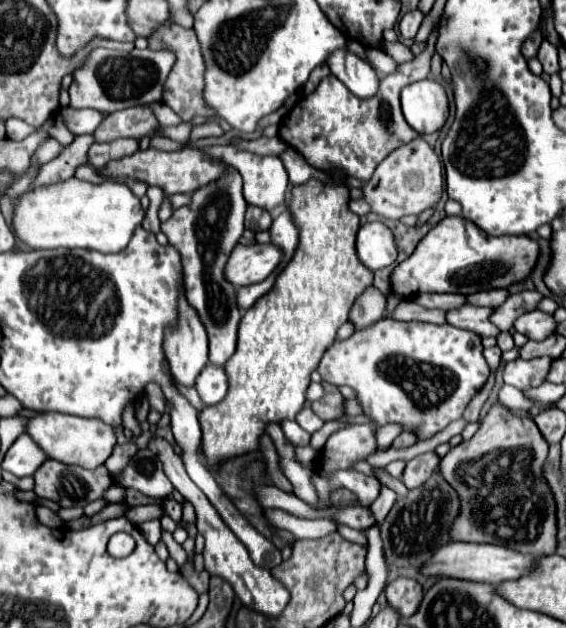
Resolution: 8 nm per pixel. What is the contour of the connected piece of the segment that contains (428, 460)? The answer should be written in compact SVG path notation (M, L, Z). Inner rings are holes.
M426 452L426 454L420 454L420 456L414 456L406 468L404 468L404 474L402 474L402 482L412 490L412 488L418 488L422 486L434 472L436 468L440 466L440 458L436 456L436 452Z

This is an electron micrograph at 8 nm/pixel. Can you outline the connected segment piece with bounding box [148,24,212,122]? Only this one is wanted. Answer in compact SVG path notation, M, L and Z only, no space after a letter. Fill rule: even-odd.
M164 24L162 30L156 30L152 38L148 38L152 50L168 48L176 52L176 64L172 72L168 74L166 86L164 86L164 104L168 104L184 122L192 120L194 116L212 116L212 110L204 110L204 100L202 100L202 80L204 80L204 60L200 58L200 48L196 42L194 30L186 30L178 24Z

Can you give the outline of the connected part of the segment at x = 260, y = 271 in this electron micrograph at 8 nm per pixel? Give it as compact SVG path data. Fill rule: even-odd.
M238 244L226 266L226 278L234 286L248 286L268 278L282 262L284 250L276 244Z

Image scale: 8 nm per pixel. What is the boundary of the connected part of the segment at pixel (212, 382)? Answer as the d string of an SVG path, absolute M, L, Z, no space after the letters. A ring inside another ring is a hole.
M208 364L204 372L200 372L200 376L196 378L196 390L206 406L218 404L226 396L226 390L228 390L228 376L226 376L224 366Z

